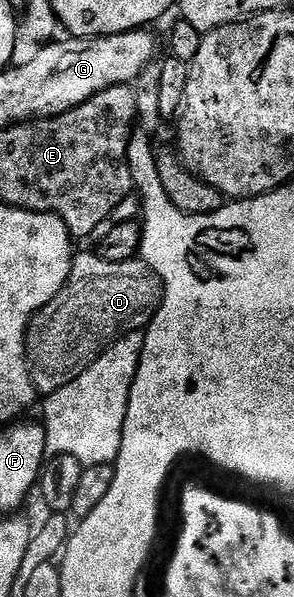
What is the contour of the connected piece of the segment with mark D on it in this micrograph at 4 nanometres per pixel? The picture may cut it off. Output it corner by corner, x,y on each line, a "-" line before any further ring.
77,252
65,287
48,301
48,305
44,305
44,309
34,314
34,320
26,330
26,364
30,366
35,392
45,397
68,385
68,381
76,381
76,377
91,367
117,339
123,339
133,331
145,332
161,303
162,281
141,258
113,263
104,261
97,253

